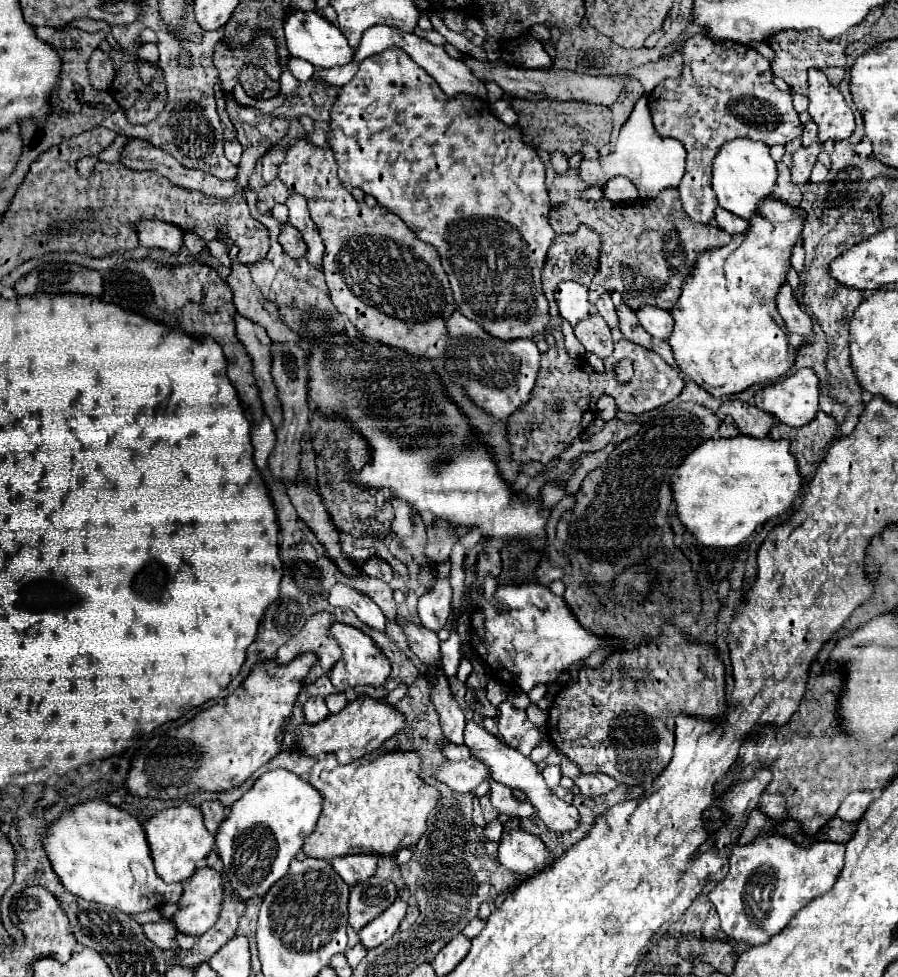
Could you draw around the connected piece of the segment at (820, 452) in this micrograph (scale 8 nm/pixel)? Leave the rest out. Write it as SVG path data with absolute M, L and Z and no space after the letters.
M824 411L818 413L818 417L814 421L810 421L804 427L792 428L785 424L780 426L775 424L771 431L770 437L778 440L783 434L787 434L787 438L792 440L792 453L798 459L798 467L806 465L806 463L818 463L822 461L826 447L832 443L832 439L836 437L838 431L838 423L832 415L826 415Z

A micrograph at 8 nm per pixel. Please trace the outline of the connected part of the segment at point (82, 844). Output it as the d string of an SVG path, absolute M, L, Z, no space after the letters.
M86 801L62 813L60 819L46 833L44 849L52 867L56 869L56 875L70 893L86 901L114 907L128 915L138 915L150 909L158 909L160 905L166 903L178 903L184 891L182 883L166 883L158 877L154 863L150 859L150 847L140 821L132 817L128 811L118 809L106 801Z

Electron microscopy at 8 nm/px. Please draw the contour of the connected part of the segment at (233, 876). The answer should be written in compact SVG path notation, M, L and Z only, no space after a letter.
M288 769L266 771L256 779L256 783L230 807L230 813L216 833L216 845L224 863L224 875L228 877L236 895L240 895L242 899L264 897L266 891L288 873L290 861L296 859L298 851L304 845L304 839L314 831L316 821L322 815L322 803L322 793Z

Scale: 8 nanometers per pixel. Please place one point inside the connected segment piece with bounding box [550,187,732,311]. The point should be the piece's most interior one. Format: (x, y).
(650, 246)

